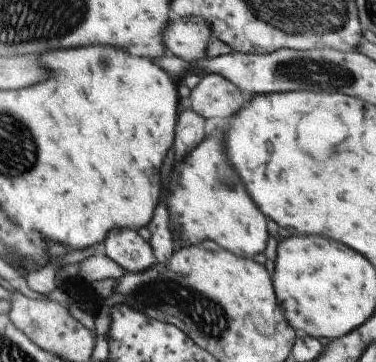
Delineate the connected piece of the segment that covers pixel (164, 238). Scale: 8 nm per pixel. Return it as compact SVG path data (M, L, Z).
M161 198L152 213L150 221L146 225L150 233L148 244L152 250L154 260L159 263L164 263L170 258L174 250L167 223L168 212L166 204L164 203L164 198Z

